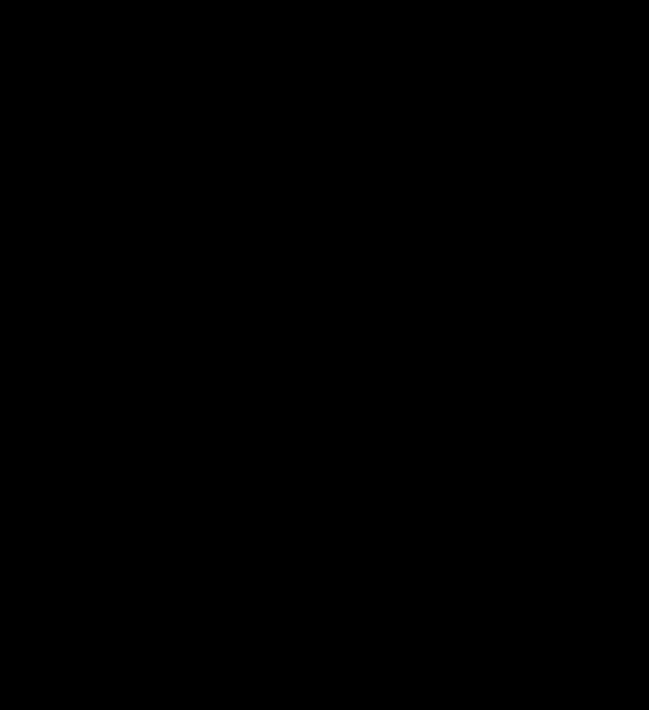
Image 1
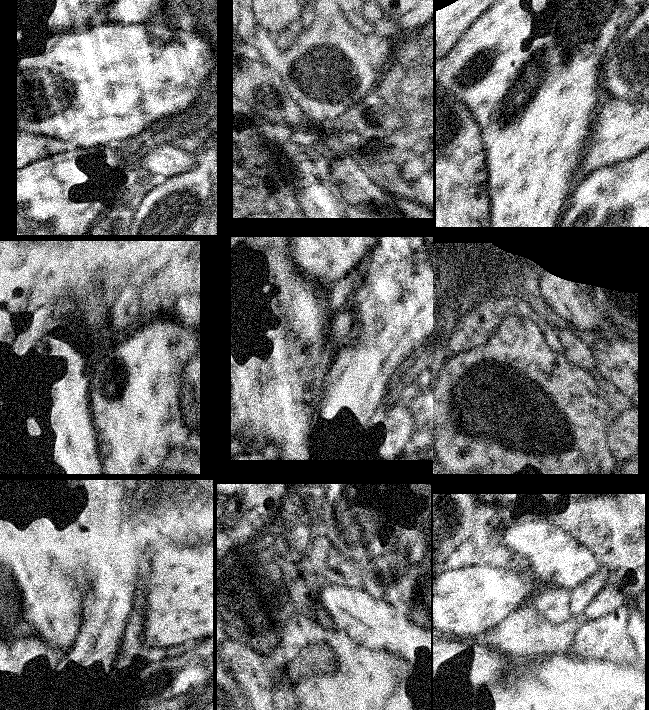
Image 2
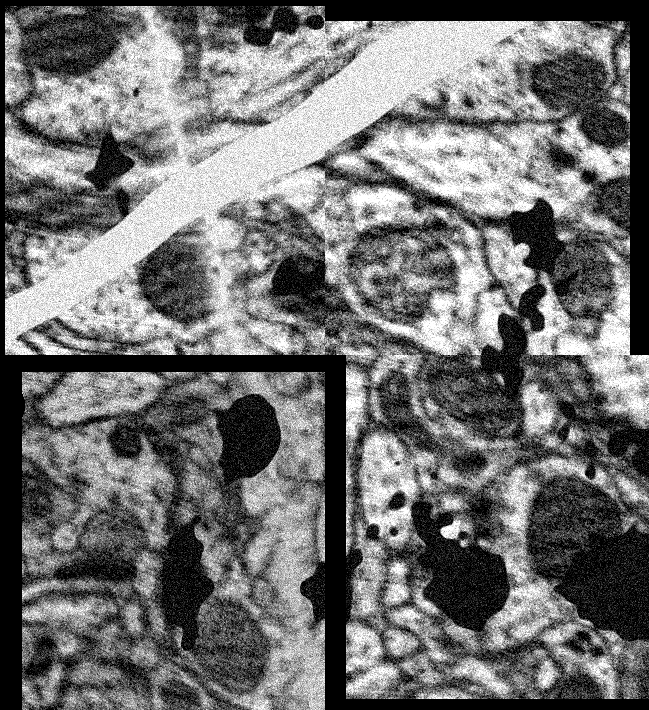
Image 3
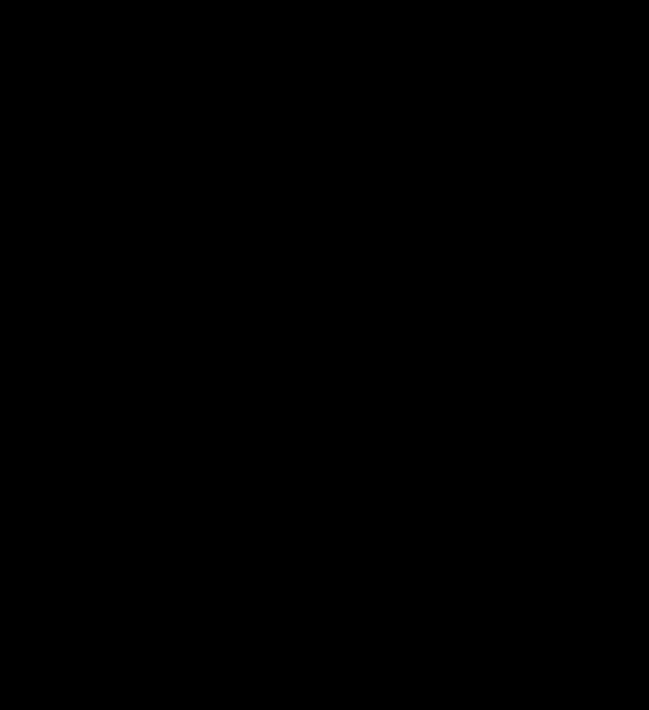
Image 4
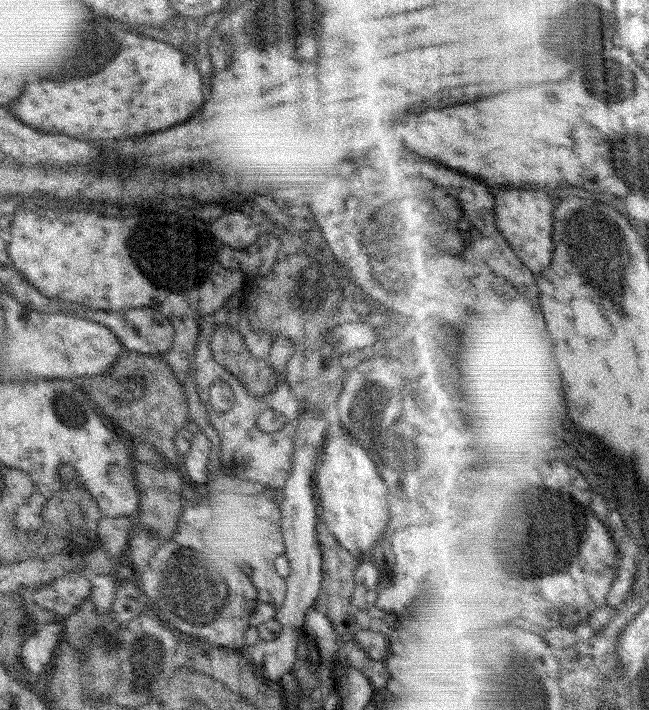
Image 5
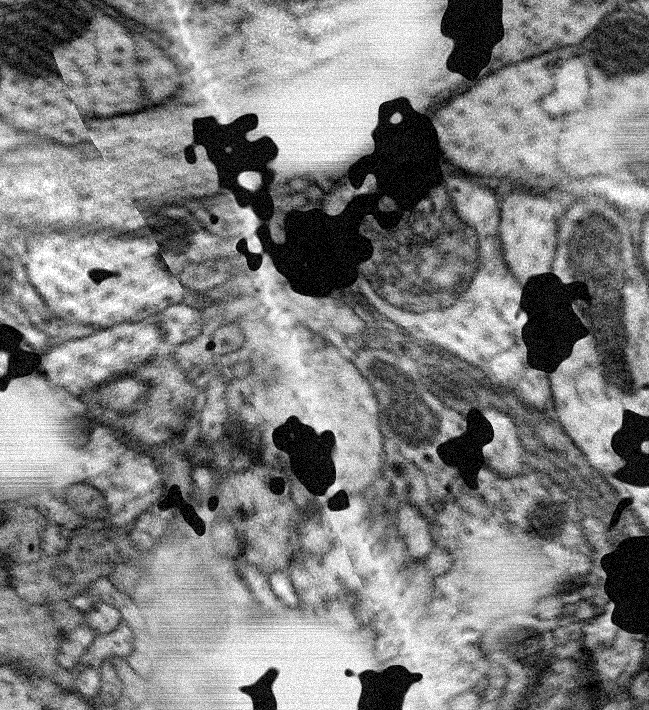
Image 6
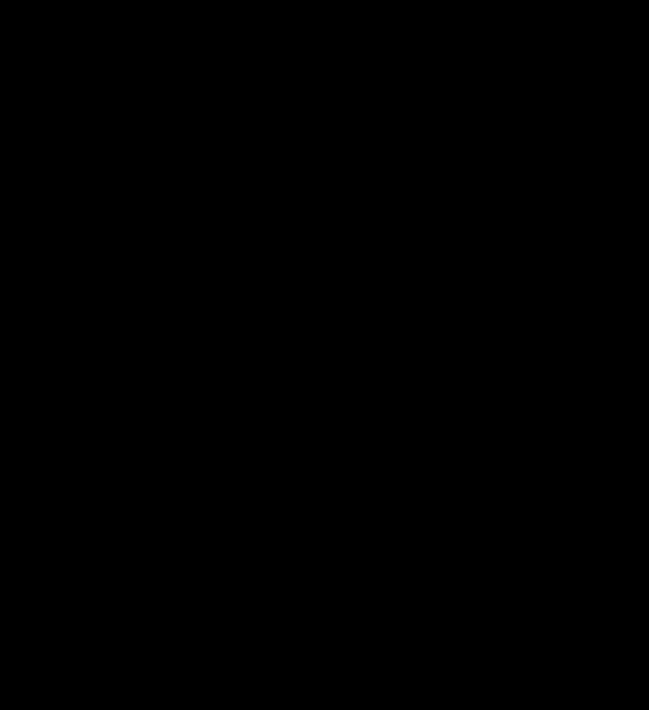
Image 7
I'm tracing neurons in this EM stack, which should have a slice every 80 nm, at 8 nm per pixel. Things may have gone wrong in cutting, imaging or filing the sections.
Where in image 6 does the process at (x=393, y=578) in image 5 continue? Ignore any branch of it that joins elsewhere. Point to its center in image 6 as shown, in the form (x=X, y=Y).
(x=416, y=531)

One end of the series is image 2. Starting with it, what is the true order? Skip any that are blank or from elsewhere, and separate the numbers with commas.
2, 3, 5, 6

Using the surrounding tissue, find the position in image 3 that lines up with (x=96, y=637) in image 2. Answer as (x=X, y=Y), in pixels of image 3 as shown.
(x=41, y=160)

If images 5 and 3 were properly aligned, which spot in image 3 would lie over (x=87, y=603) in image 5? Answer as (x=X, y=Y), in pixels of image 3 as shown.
(x=112, y=636)

